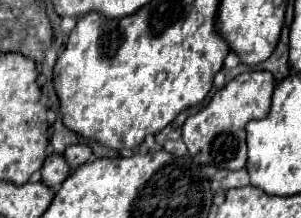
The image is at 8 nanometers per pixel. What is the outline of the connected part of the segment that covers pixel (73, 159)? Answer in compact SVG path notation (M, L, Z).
M70 145L64 155L68 157L68 165L72 165L72 169L76 169L78 165L86 163L92 157L92 149L88 145Z

